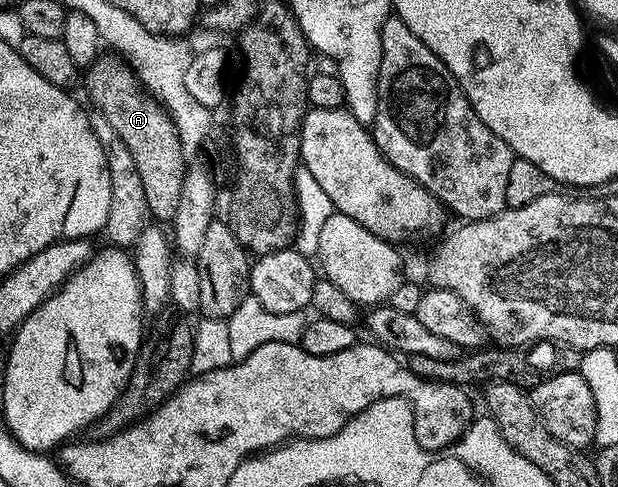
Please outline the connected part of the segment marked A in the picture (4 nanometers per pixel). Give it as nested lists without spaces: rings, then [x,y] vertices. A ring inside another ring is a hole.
[[[101,54],[89,64],[82,84],[88,87],[92,108],[114,126],[114,131],[134,157],[134,166],[142,177],[142,191],[146,193],[149,217],[156,222],[171,222],[178,214],[178,201],[182,199],[182,182],[186,153],[180,141],[180,131],[164,105],[140,83],[136,71],[127,60],[116,54]],[[108,55],[108,56],[107,56]],[[164,220],[164,221],[160,221]]]

